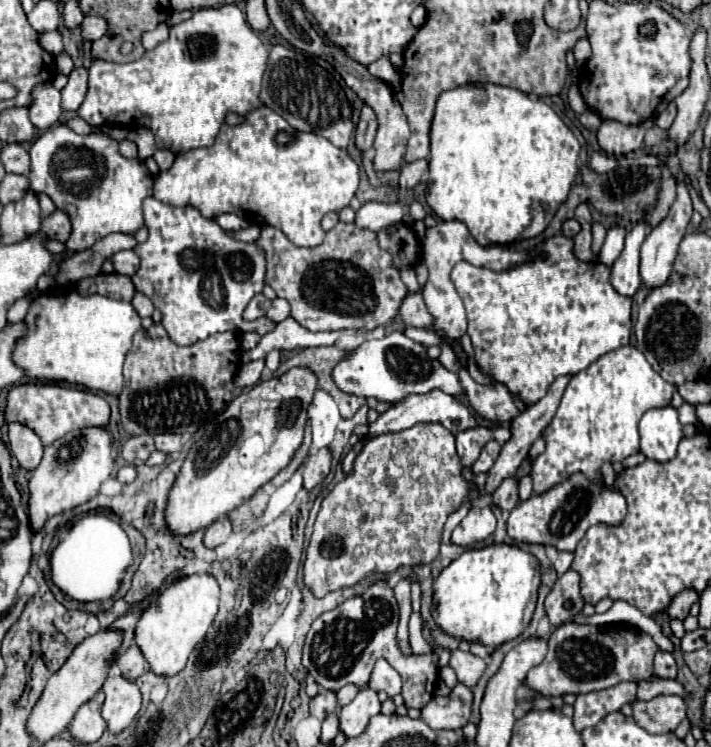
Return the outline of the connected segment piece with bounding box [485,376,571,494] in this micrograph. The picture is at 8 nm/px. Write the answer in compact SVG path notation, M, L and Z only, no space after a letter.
M571 376L557 378L541 400L537 400L535 404L529 404L529 406L511 422L511 438L501 446L501 454L499 454L499 458L495 460L493 468L489 470L489 480L487 480L487 486L485 486L485 492L487 492L487 494L491 494L507 476L513 476L513 474L515 474L515 470L517 470L517 466L521 464L521 460L529 454L531 444L543 434L543 430L545 430L545 428L549 426L549 422L553 420L553 414L555 414L559 402L561 402L563 390L565 390L565 386L567 386L569 380L571 380Z

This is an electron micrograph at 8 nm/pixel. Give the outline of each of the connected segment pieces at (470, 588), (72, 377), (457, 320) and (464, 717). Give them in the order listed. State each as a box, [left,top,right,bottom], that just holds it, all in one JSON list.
[[435,544,539,648],[13,286,141,396],[423,220,533,366],[421,684,473,730]]

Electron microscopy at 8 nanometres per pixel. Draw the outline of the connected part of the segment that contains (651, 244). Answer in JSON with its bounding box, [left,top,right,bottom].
[639,182,693,290]

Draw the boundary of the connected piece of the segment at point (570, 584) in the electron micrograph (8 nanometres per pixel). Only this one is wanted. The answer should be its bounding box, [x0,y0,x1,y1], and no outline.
[545,570,585,626]

